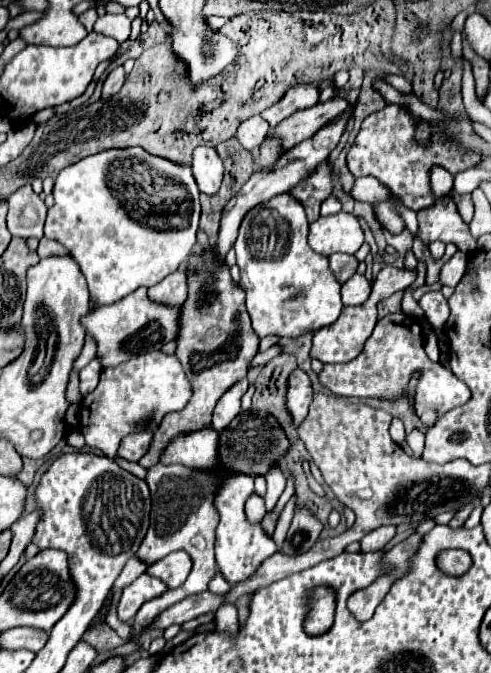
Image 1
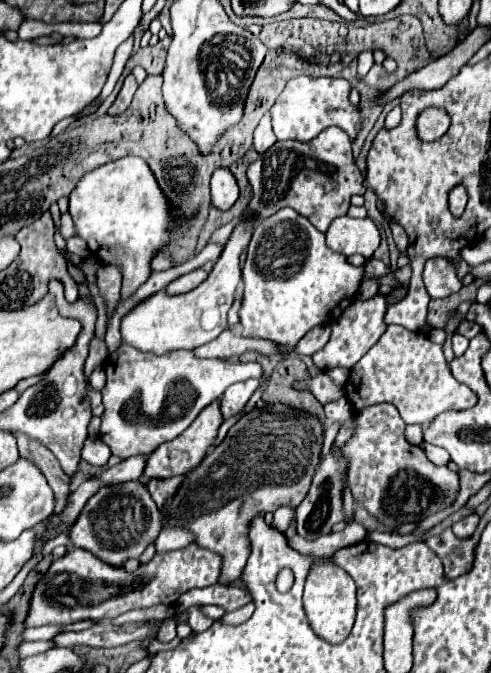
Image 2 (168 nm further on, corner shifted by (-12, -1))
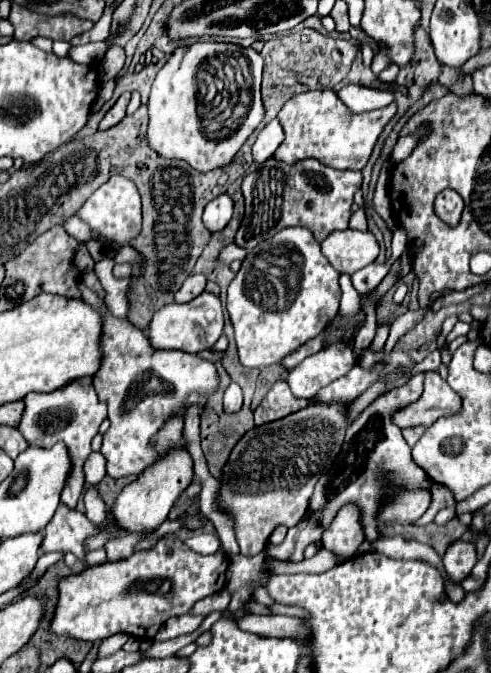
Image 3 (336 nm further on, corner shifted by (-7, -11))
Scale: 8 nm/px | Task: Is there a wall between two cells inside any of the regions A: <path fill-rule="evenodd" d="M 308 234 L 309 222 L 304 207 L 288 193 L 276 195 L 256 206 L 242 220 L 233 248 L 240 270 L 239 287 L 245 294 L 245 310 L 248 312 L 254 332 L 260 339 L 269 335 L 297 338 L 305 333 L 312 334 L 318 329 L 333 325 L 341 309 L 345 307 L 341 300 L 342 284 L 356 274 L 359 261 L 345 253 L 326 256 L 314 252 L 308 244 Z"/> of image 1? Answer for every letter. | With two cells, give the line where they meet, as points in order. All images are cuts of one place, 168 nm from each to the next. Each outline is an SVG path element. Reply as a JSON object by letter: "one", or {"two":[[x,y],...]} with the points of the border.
{"A":{"two":[[329,256],[328,264],[330,270],[343,281]]}}

